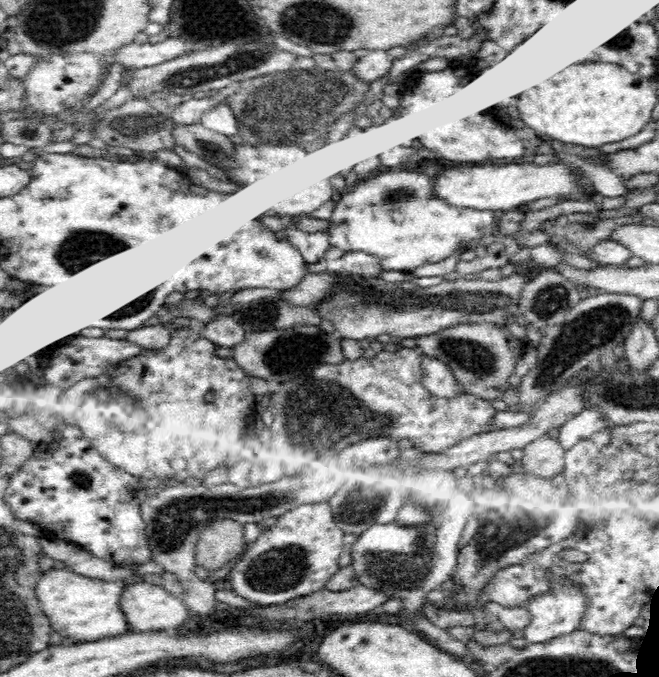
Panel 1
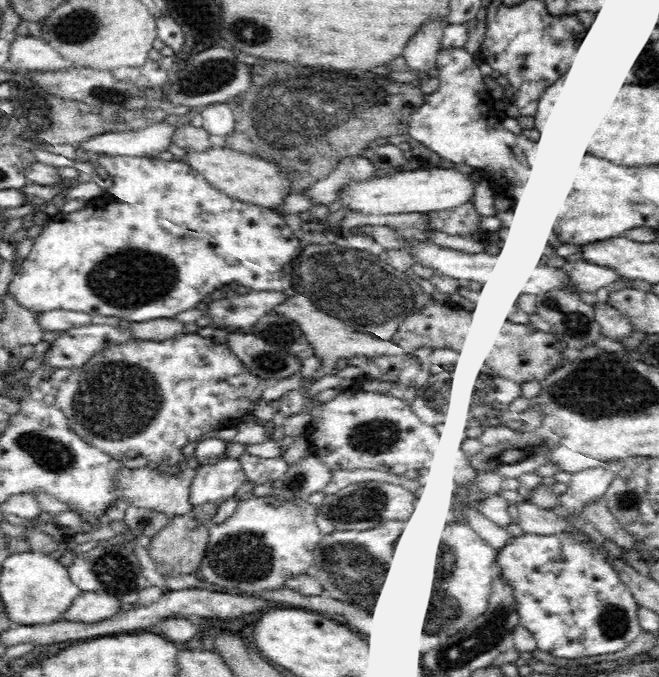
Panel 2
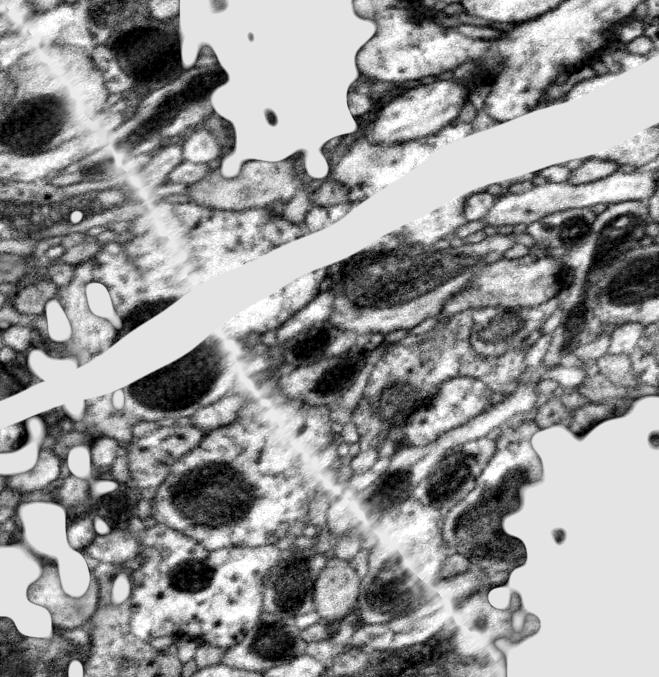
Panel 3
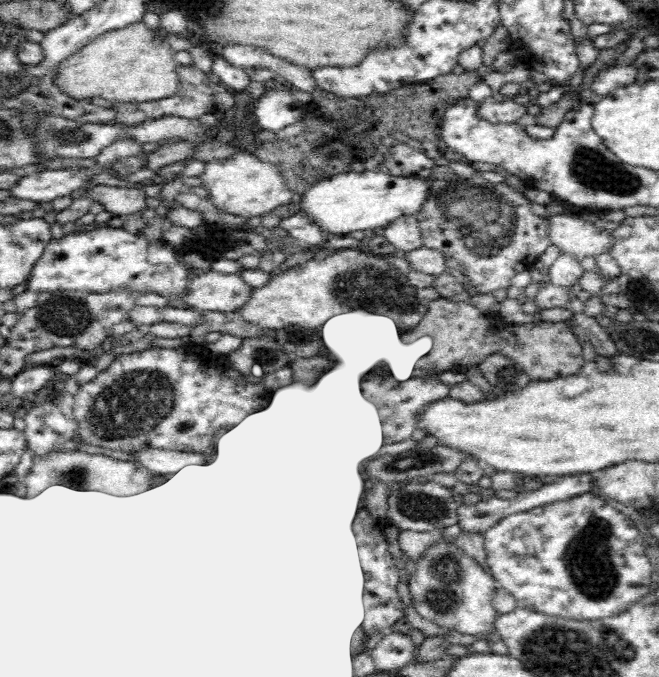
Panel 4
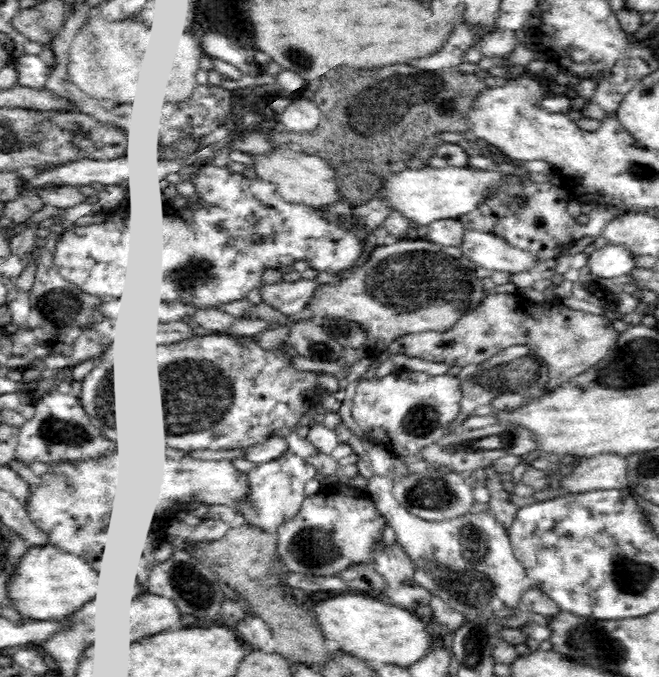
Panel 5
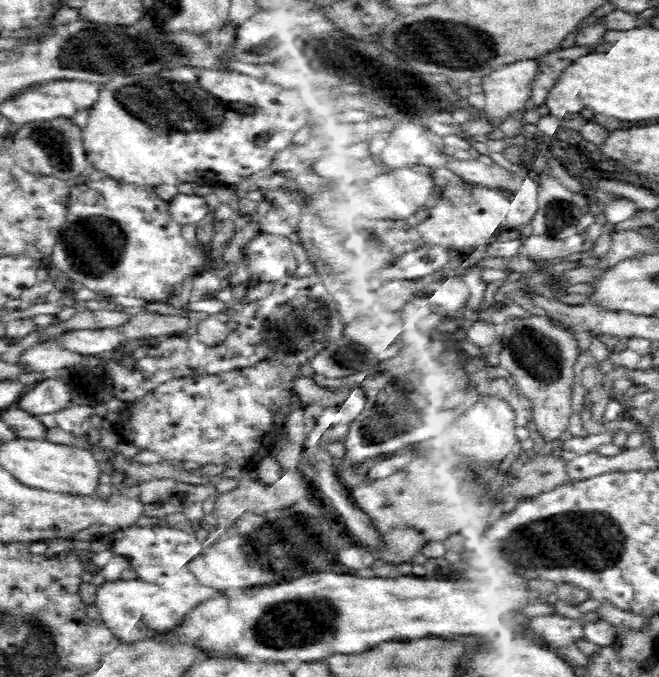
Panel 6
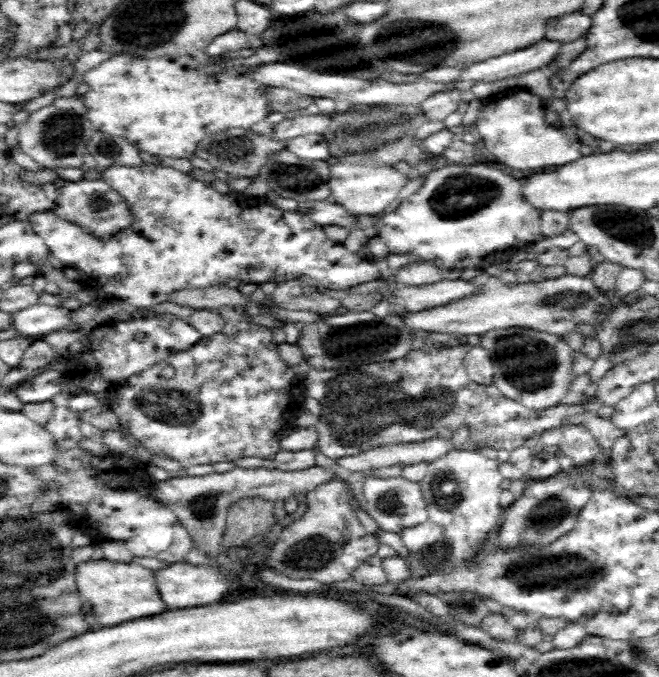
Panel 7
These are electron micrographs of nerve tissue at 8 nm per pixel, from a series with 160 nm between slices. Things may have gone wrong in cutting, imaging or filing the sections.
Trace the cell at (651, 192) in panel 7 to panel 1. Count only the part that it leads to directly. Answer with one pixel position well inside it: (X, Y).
(490, 188)

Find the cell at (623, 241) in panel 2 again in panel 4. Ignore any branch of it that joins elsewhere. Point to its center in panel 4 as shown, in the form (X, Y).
(566, 231)

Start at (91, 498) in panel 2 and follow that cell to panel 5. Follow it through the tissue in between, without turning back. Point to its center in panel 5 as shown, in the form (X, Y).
(60, 431)

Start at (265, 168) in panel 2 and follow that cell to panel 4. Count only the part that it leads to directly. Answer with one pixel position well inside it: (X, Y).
(243, 186)

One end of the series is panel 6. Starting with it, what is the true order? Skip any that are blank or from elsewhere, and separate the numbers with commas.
6, 7, 1, 3, 2, 5, 4

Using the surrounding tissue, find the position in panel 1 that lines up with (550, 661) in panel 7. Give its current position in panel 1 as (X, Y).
(529, 659)

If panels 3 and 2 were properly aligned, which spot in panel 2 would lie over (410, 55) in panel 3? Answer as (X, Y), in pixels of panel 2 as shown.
(469, 136)

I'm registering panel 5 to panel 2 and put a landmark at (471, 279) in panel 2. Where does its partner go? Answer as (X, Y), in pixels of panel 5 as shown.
(550, 274)

